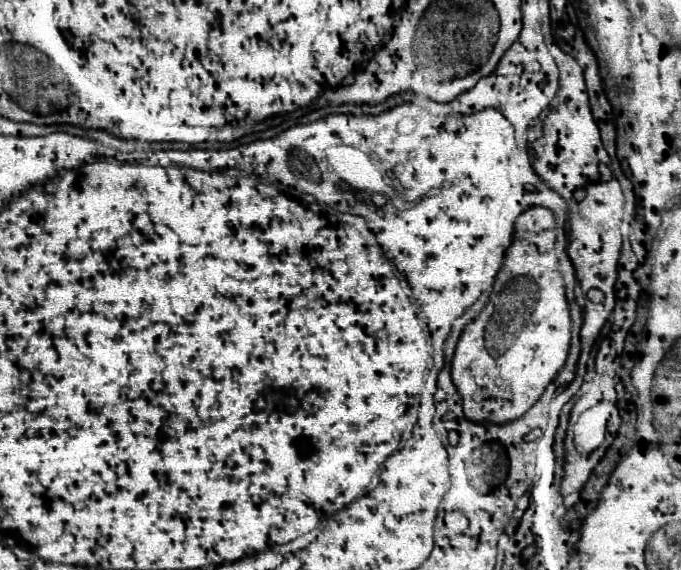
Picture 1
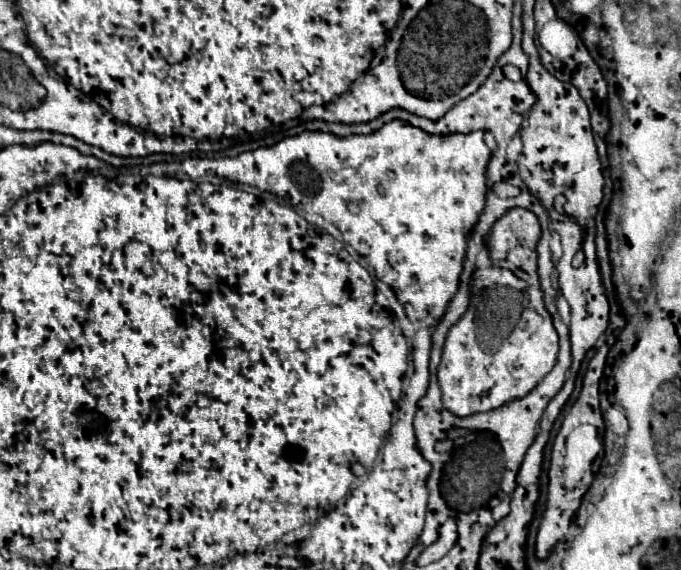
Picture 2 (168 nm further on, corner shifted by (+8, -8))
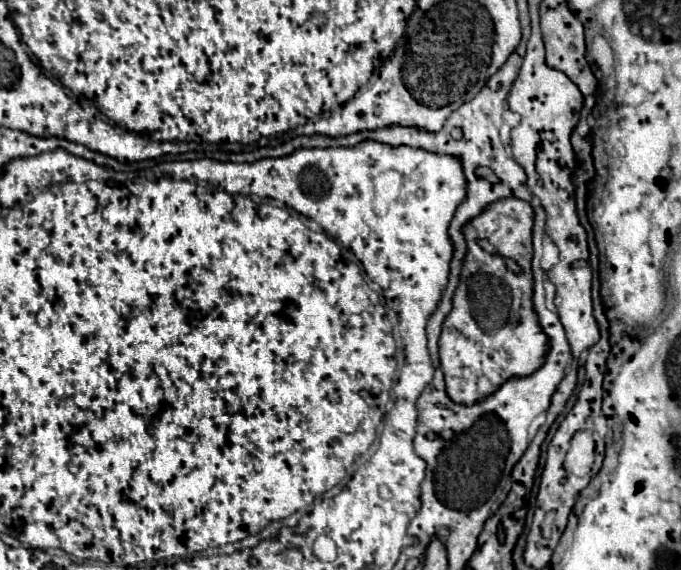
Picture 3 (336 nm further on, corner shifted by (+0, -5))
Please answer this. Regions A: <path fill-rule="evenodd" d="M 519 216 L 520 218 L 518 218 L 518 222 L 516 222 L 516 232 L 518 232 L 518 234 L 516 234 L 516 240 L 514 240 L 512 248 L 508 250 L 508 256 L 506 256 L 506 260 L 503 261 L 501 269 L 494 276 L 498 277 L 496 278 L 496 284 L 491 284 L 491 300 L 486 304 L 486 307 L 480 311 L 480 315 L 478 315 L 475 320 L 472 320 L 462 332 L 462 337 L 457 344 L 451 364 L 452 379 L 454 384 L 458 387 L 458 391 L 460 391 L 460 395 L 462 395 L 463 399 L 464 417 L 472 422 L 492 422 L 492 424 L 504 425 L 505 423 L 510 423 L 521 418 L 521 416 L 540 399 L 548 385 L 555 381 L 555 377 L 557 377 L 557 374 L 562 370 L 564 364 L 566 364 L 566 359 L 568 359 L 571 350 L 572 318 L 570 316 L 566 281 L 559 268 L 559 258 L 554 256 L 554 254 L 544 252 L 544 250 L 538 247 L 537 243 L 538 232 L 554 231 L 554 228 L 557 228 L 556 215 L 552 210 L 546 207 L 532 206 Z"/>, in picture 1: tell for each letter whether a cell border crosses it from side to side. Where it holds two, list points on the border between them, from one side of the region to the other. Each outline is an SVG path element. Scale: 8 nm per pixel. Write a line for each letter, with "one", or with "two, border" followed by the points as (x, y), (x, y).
A: one

